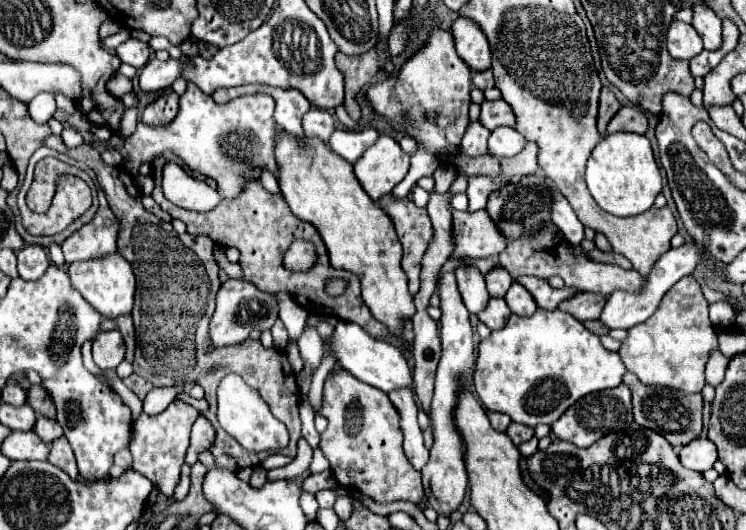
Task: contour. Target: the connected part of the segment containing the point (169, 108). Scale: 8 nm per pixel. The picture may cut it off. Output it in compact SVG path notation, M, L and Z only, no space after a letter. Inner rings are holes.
M165 92L145 108L141 120L143 124L149 126L167 126L177 116L177 108L179 108L179 94Z

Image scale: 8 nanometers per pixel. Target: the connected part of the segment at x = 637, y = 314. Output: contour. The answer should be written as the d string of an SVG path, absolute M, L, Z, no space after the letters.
M693 242L693 244L683 244L679 248L671 248L669 252L665 252L651 268L651 272L645 278L645 288L641 288L641 292L625 292L625 290L617 290L607 298L607 304L601 312L601 322L609 328L633 328L635 324L641 324L643 320L647 320L649 316L653 316L653 312L657 310L663 294L675 284L679 282L683 276L693 274L693 270L697 268L699 260L703 258L703 250L701 244Z

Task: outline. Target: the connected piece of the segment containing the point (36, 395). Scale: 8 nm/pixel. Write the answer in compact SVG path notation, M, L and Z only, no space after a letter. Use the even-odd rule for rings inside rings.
M31 386L29 394L27 394L27 402L33 406L33 410L37 414L43 414L47 418L55 418L55 408L53 408L53 400L49 400L49 392L45 392L45 388L41 386Z

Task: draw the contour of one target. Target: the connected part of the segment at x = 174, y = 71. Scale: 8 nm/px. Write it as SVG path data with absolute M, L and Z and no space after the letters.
M157 58L149 60L149 64L143 66L139 74L139 92L151 94L159 90L171 88L173 80L177 80L181 74L181 62L169 58L167 62L161 62Z

